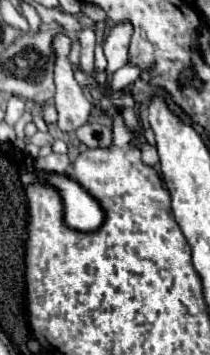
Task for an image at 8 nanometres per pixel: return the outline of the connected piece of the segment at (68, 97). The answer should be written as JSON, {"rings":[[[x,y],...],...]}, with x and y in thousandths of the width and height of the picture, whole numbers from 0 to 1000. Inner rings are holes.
{"rings":[[[290,87],[252,104],[243,138],[262,155],[262,301],[281,318],[281,363],[310,375],[348,375],[386,358],[433,318],[433,290],[405,279],[386,239],[348,211],[348,189],[329,177],[348,99]]]}

